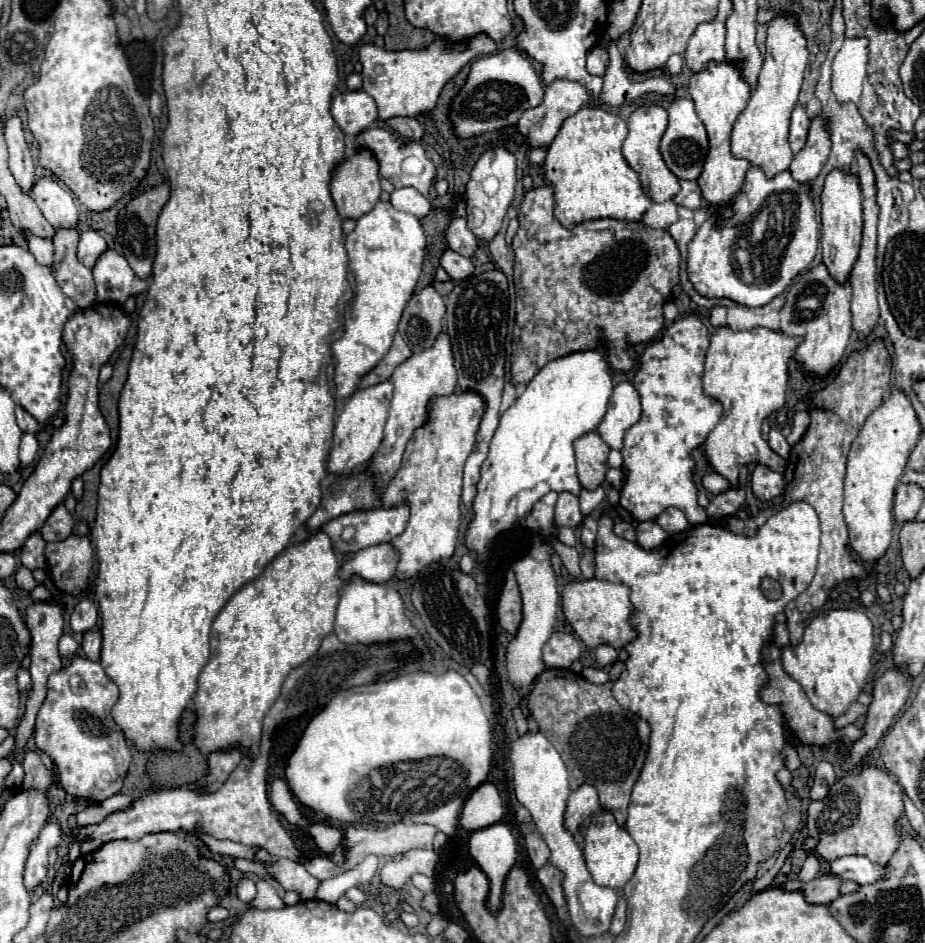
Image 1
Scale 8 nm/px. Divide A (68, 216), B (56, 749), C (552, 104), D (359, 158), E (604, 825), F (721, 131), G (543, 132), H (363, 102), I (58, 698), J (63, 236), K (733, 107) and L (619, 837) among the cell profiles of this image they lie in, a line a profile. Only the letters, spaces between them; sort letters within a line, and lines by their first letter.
A
B I
C G
D
E L
F K
H
J

